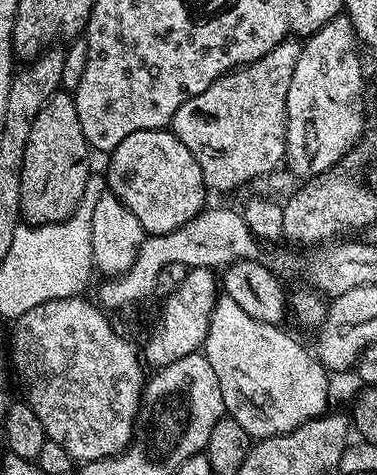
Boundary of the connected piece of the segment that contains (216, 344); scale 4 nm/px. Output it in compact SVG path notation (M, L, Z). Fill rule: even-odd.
M219 296L217 303L212 311L212 319L208 323L208 335L206 336L206 344L204 352L208 363L212 363L212 371L216 371L216 383L220 387L220 395L224 399L224 407L226 413L236 423L240 423L240 427L244 427L244 431L248 431L248 435L252 439L261 439L263 437L275 437L276 435L284 435L288 431L296 431L296 427L300 427L304 423L308 423L312 419L322 416L327 412L330 401L330 381L328 371L320 362L313 352L310 353L293 337L290 333L285 333L285 328L270 323L260 323L260 319L252 319L252 315L247 315L240 307L236 307L236 303L228 296Z

